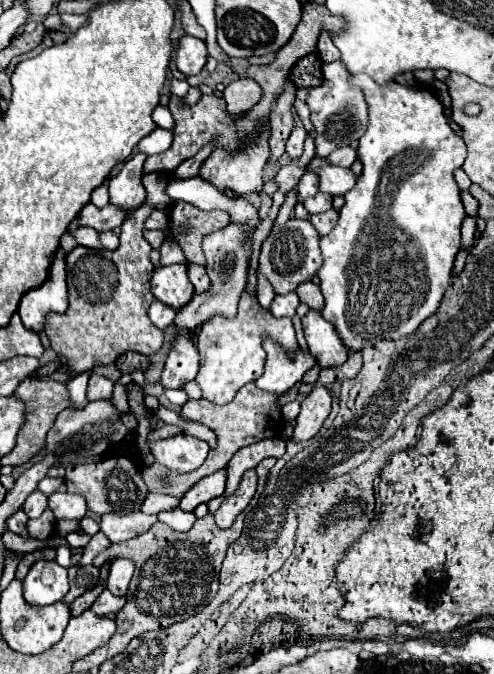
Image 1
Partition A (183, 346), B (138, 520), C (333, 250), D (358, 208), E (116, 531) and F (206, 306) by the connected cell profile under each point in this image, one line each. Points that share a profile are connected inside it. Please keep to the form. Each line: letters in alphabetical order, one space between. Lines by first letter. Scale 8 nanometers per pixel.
A
B E
C D
F

